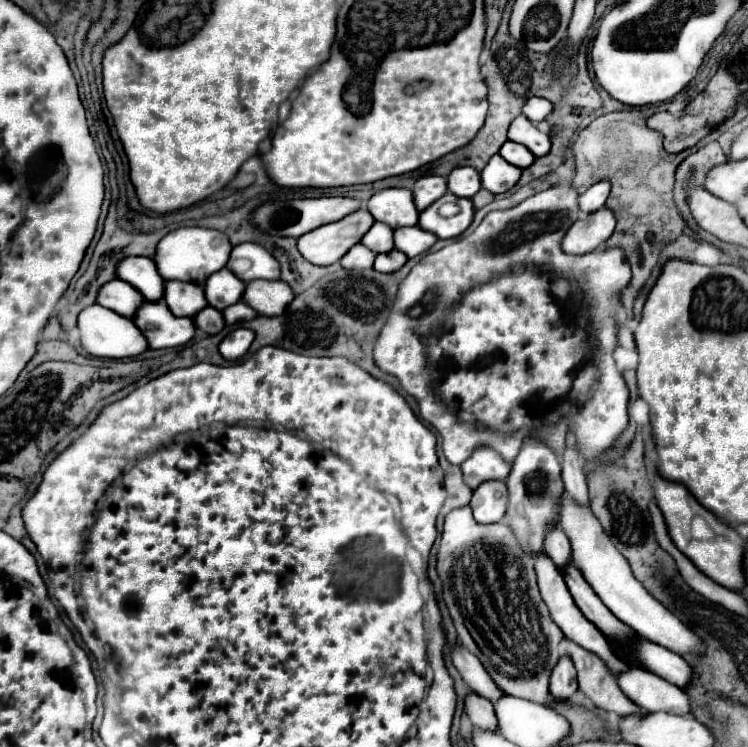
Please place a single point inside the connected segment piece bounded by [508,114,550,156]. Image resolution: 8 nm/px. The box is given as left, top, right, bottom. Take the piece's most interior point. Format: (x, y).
(521, 130)

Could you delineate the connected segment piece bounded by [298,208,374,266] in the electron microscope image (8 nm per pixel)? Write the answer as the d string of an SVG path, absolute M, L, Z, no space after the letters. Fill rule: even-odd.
M360 208L338 222L324 224L300 236L298 250L308 262L316 266L330 266L338 262L354 244L358 244L372 224L374 218L370 212Z

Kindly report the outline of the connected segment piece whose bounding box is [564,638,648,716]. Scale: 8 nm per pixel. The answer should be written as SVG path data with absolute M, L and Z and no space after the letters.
M566 640L566 654L572 658L578 672L580 690L602 710L616 712L618 716L630 714L648 714L644 708L638 708L616 684L616 676L610 672L604 660L594 656L594 652L586 652L572 640Z

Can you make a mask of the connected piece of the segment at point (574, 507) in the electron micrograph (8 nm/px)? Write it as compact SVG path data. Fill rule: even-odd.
M564 492L560 498L560 504L558 504L558 524L570 540L572 562L578 566L584 580L600 596L600 600L606 604L606 608L614 616L618 616L618 620L628 624L640 638L662 644L664 648L674 650L676 654L698 652L698 640L696 640L694 632L688 632L688 628L676 616L670 616L670 612L666 612L666 608L662 604L658 604L658 600L654 600L642 588L642 584L638 584L638 580L634 580L624 556L614 548L614 544L606 536L602 524L598 522L598 518L592 514L592 510L588 506L576 504ZM660 636L666 636L666 638L660 638Z

